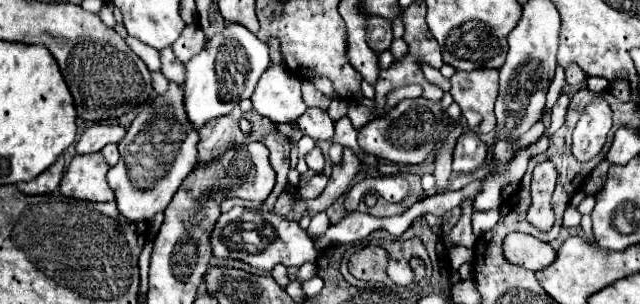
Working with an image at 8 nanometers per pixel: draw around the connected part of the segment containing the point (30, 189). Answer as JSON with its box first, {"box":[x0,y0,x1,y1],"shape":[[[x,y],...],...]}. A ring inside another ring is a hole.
{"box":[17,156,65,194],"shape":[[[59,156],[59,160],[55,160],[55,164],[53,164],[51,168],[47,168],[47,170],[45,170],[43,174],[39,174],[35,180],[17,184],[17,188],[19,188],[21,192],[27,192],[27,194],[57,192],[59,182],[61,182],[61,176],[63,176],[63,170],[65,170],[65,160],[63,160],[63,156]]]}

